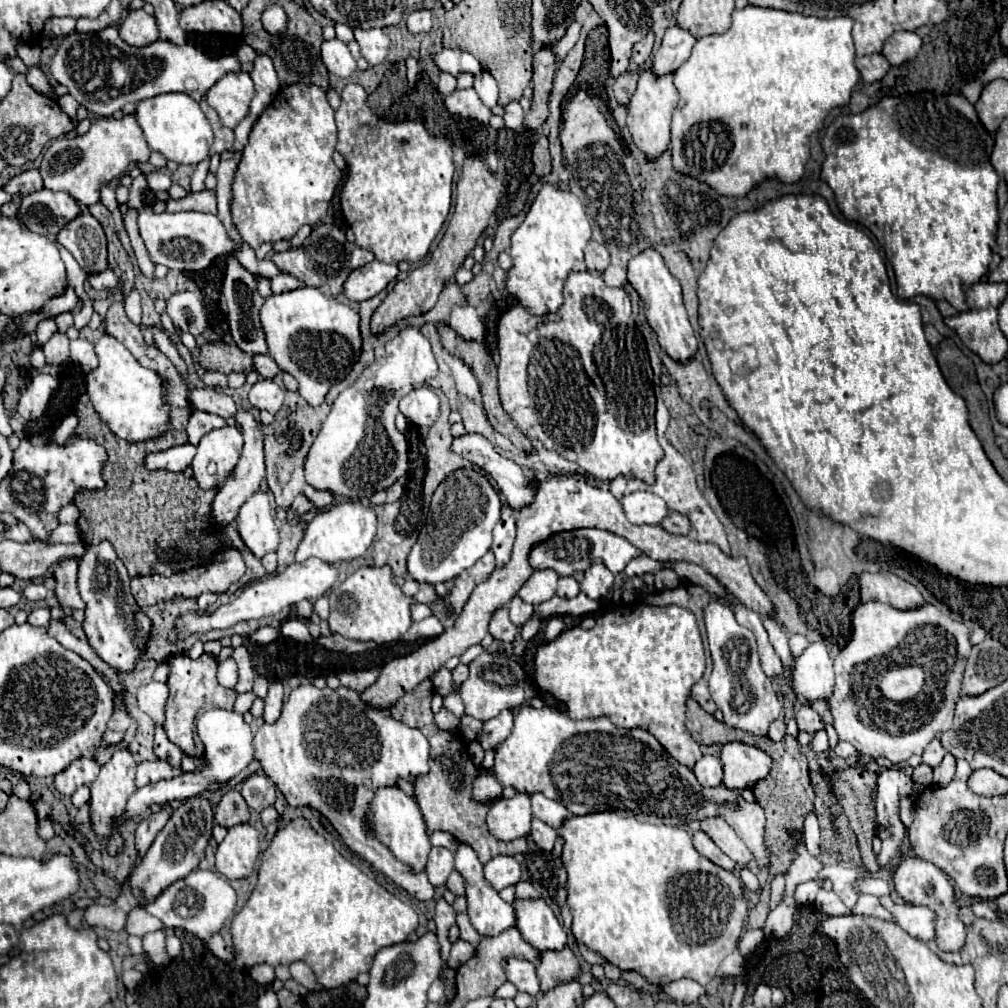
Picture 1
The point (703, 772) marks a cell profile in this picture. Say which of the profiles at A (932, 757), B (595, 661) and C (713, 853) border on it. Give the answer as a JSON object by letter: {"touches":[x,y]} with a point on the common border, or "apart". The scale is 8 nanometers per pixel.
{"A":"apart","B":{"touches":[697,761]},"C":"apart"}

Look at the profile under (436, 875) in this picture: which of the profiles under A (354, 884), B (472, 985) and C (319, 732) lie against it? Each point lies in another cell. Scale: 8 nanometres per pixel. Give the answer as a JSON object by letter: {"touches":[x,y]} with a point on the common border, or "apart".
{"A":"apart","B":"apart","C":{"touches":[428,879]}}

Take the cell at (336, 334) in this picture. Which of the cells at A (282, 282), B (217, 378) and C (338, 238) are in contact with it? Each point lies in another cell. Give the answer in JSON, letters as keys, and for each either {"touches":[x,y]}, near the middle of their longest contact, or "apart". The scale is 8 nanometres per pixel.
{"A":{"touches":[287,290]},"B":"apart","C":{"touches":[320,291]}}

